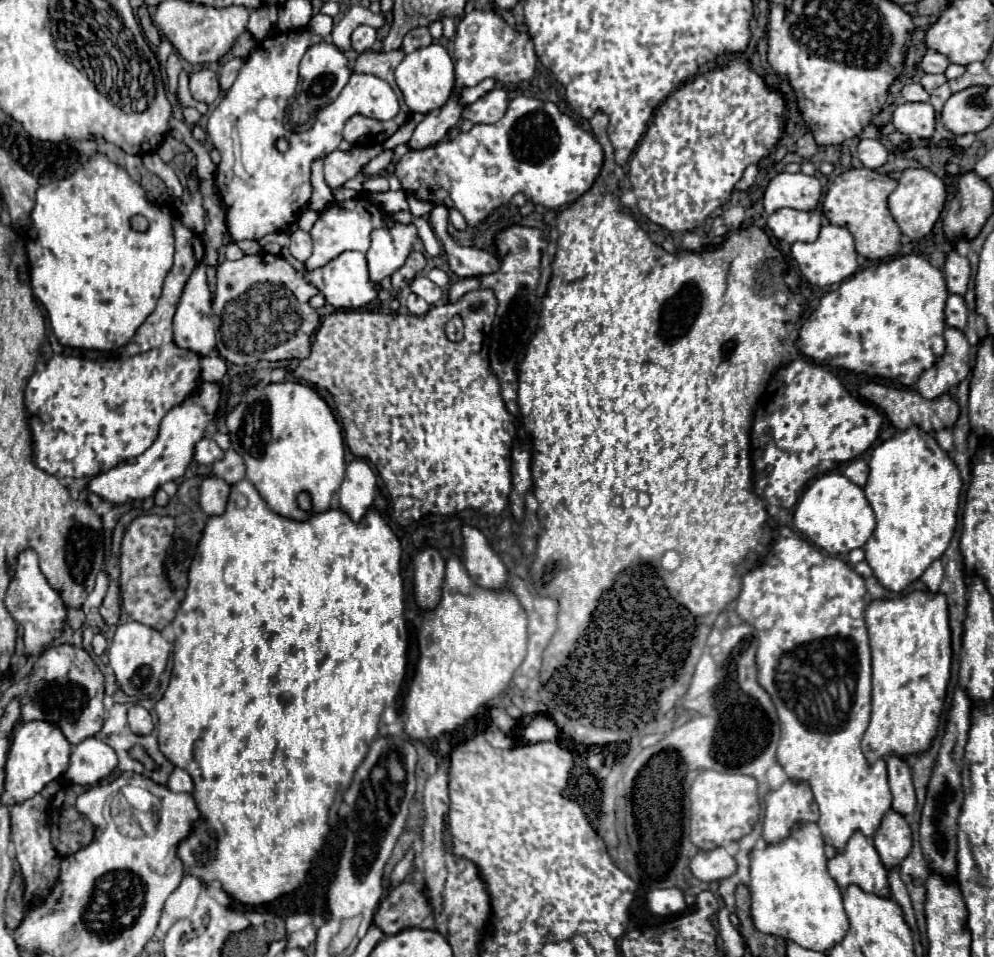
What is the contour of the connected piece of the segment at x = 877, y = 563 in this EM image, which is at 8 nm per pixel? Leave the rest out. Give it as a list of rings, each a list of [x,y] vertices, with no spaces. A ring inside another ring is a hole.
[[[917,426],[877,446],[869,468],[869,480],[863,490],[875,512],[877,528],[863,546],[865,560],[883,588],[903,592],[947,550],[957,526],[963,483],[957,466],[939,448],[935,436]]]

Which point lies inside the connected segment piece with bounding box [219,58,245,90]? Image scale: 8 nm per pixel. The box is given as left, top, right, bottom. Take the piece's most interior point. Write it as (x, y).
(231, 69)

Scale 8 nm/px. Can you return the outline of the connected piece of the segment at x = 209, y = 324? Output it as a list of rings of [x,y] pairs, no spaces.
[[[199,264],[197,270],[189,276],[183,296],[179,300],[175,318],[173,318],[173,340],[179,348],[191,350],[199,356],[207,356],[215,348],[215,322],[213,322],[213,310],[211,310],[211,292],[207,286],[207,276],[205,276],[205,264]]]

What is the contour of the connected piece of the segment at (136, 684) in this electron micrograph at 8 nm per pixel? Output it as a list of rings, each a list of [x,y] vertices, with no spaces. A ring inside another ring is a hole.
[[[123,622],[117,626],[113,644],[109,646],[109,666],[113,668],[119,688],[133,698],[147,698],[159,684],[159,676],[167,666],[173,644],[163,634],[141,622]]]

